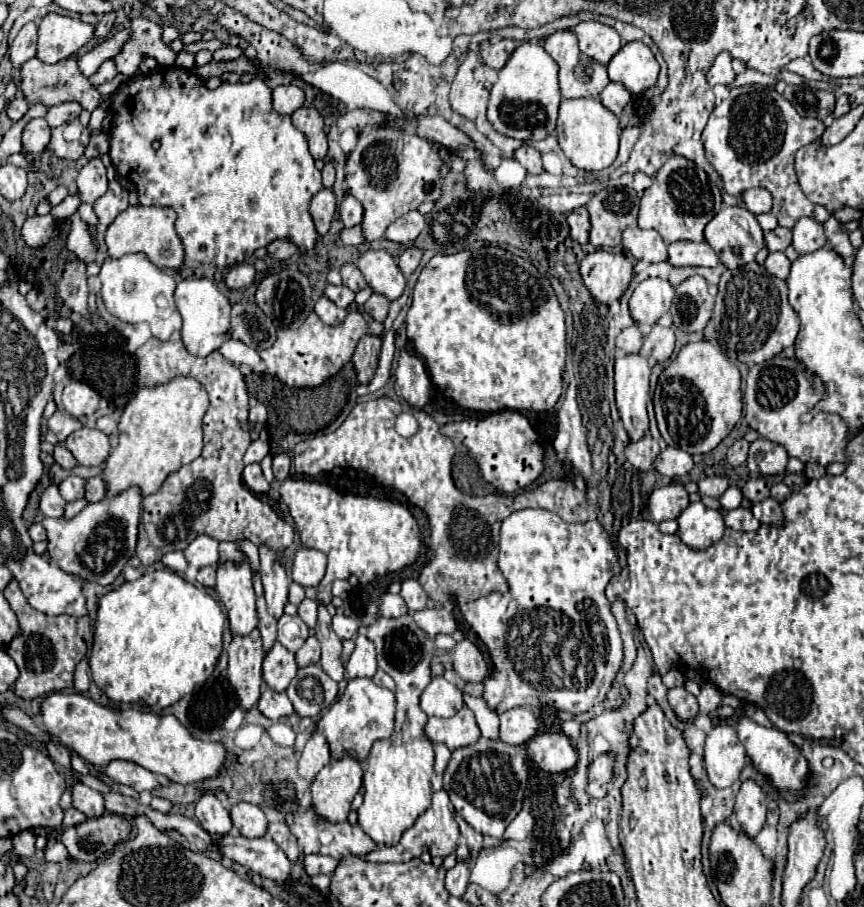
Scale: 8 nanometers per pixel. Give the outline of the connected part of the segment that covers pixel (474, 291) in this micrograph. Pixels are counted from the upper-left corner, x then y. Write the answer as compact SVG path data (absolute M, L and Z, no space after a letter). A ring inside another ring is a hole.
M479 247L453 255L435 255L419 273L407 311L407 337L423 357L431 381L459 407L493 411L549 411L563 393L565 311L545 275L527 259L501 247Z

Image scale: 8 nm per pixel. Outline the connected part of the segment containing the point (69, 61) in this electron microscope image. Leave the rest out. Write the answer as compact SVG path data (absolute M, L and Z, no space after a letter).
M37 57L29 59L21 67L21 81L19 81L19 87L25 93L25 99L29 103L35 103L37 101L37 103L43 103L47 107L53 107L53 105L59 105L59 103L65 103L65 101L77 101L87 111L97 109L101 105L103 97L89 83L89 79L79 71L77 61L79 61L79 57L65 57L65 59L49 65L49 63L43 63Z

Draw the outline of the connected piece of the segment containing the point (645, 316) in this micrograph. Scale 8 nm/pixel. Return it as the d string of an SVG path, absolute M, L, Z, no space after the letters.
M649 277L637 285L629 299L629 311L635 323L653 325L669 309L675 287L667 279Z

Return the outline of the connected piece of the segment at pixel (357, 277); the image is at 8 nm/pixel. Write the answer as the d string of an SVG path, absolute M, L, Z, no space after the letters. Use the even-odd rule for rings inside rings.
M345 263L339 271L341 271L341 277L343 277L343 285L347 285L349 289L353 289L355 293L365 287L365 277L363 277L363 273L357 269L357 265Z

